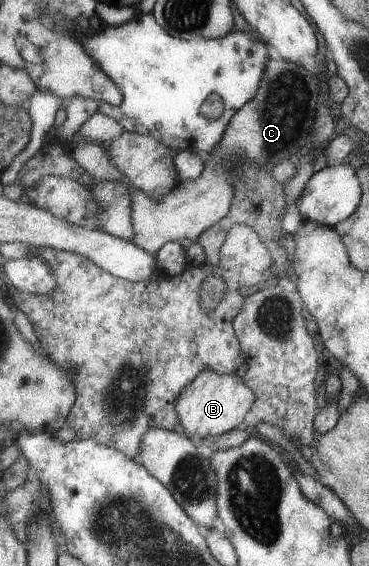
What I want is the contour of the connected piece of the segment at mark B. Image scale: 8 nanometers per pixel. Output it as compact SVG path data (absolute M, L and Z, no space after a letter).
M204 370L192 384L188 384L180 392L176 400L176 413L179 423L190 438L199 435L203 439L235 430L244 422L255 402L256 395L253 395L251 387L243 383L243 379L236 373L219 374L212 370Z

